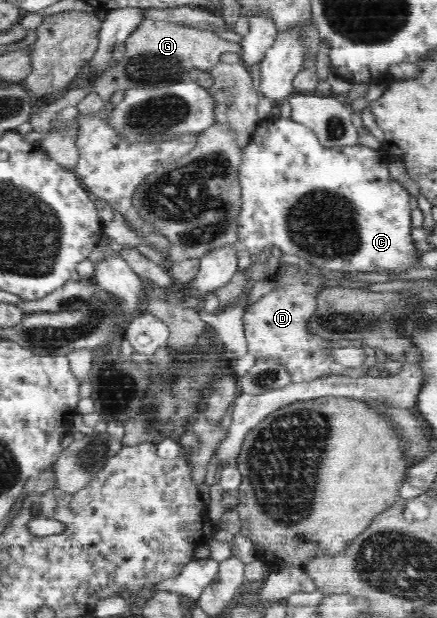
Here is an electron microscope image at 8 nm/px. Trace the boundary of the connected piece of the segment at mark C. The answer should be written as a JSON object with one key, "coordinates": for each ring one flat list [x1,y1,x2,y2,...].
{"coordinates":[[276,115,269,117,260,123,256,132,251,138,250,144,242,150,241,169,238,171,238,180,241,183,242,209,240,218,237,219,238,241,240,245,251,253,257,255,264,249,277,250,279,253,296,255,307,265,314,266,316,269,326,269,330,271,346,272,365,272,378,274,400,275,407,269,417,269,417,261,421,256,416,252,416,243,412,238,412,218,410,207,410,194,404,189,400,182,390,176,388,163,382,161,379,151,373,151,364,145,338,146,327,148,322,146,317,136,310,128,294,122,290,118,281,118]]}

